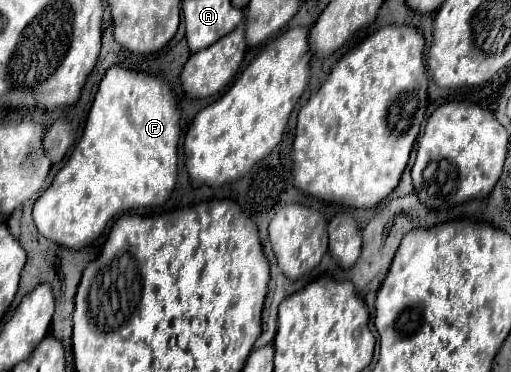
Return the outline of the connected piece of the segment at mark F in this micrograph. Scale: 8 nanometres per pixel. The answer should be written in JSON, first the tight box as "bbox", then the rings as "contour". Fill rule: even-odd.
{"bbox":[33,64,181,250],"contour":[[[119,64],[107,68],[89,110],[85,132],[79,144],[53,178],[51,186],[35,202],[33,220],[37,232],[55,244],[79,250],[91,244],[91,240],[95,240],[117,214],[165,204],[177,184],[177,144],[181,134],[179,120],[179,102],[163,76],[135,72]]]}

